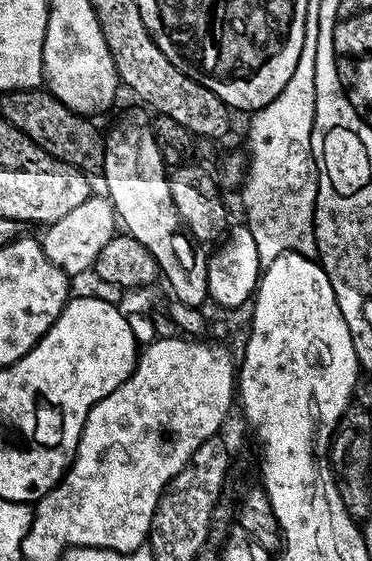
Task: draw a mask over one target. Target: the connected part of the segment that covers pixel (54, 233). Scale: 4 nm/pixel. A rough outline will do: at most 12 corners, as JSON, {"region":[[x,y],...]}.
{"region":[[91,196],[44,227],[41,254],[70,276],[119,230],[113,204]]}

